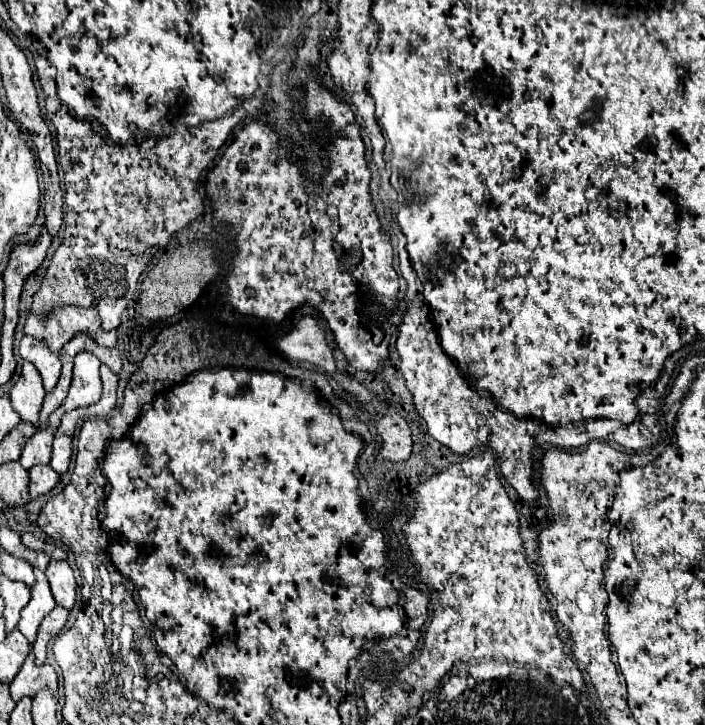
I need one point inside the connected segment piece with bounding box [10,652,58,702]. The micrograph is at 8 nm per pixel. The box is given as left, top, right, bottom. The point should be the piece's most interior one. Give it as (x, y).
(31, 678)

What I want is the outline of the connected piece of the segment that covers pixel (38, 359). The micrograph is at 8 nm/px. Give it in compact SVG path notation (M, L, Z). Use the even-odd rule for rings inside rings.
M24 334L20 342L20 354L24 360L30 360L38 368L44 380L44 388L52 390L60 376L60 354L54 354L46 342L42 344L38 338L30 338L28 334Z

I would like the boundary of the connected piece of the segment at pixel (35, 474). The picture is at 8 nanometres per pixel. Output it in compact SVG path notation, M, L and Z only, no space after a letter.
M48 464L46 466L32 466L30 468L30 496L36 498L40 494L50 492L58 480L60 480L60 476Z

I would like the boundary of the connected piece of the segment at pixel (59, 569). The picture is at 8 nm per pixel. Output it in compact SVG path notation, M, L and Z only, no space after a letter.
M50 560L50 566L46 568L46 576L56 604L66 606L70 610L76 600L76 578L70 564L66 560Z

